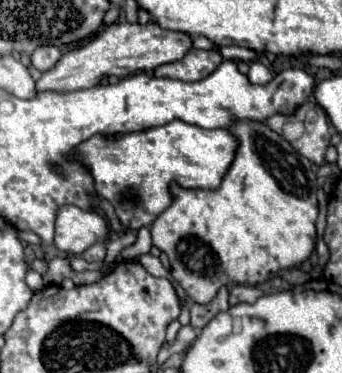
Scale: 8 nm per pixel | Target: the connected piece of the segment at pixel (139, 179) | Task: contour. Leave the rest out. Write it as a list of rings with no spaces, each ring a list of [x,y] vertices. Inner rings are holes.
[[[174,120],[158,128],[150,128],[148,132],[132,132],[120,134],[114,138],[94,136],[78,146],[78,160],[90,168],[94,176],[96,192],[102,194],[116,210],[120,224],[128,230],[140,230],[144,226],[152,226],[156,216],[160,216],[174,200],[170,186],[178,184],[180,188],[194,188],[194,190],[216,190],[222,184],[232,160],[236,156],[238,140],[232,136],[230,130],[204,130],[194,124]]]

